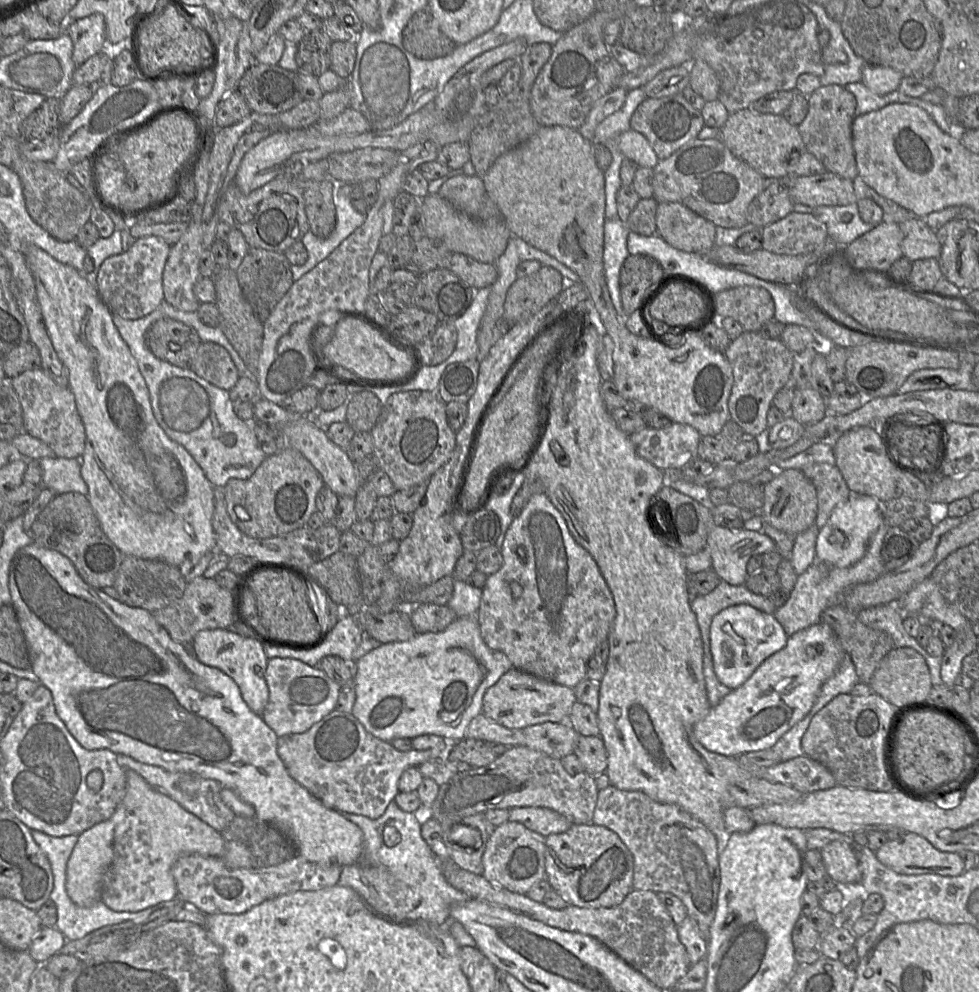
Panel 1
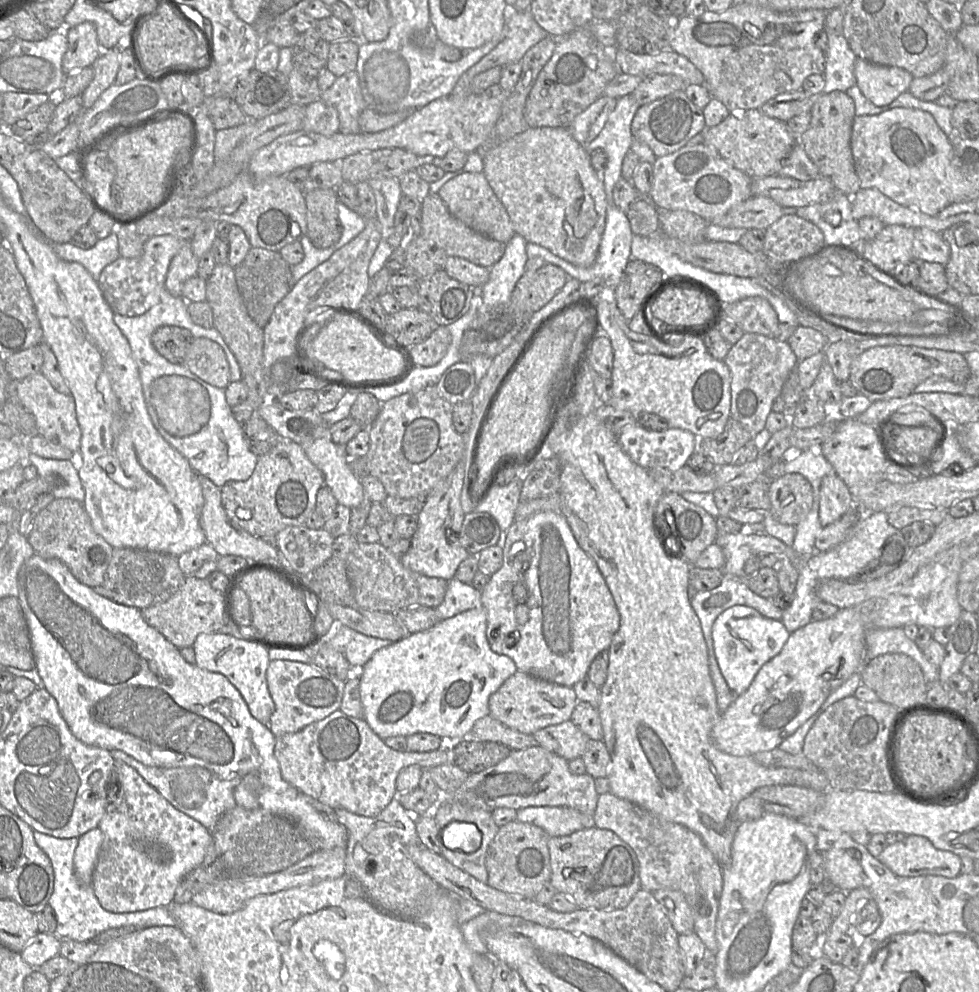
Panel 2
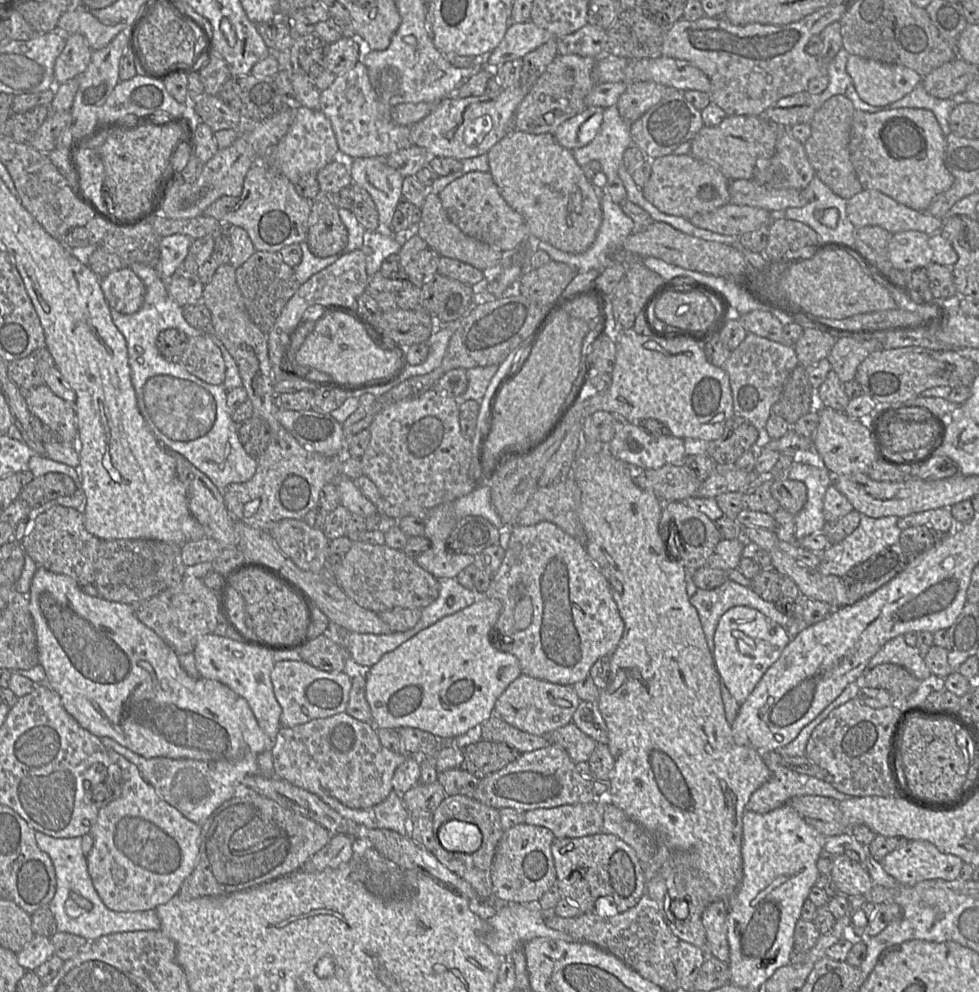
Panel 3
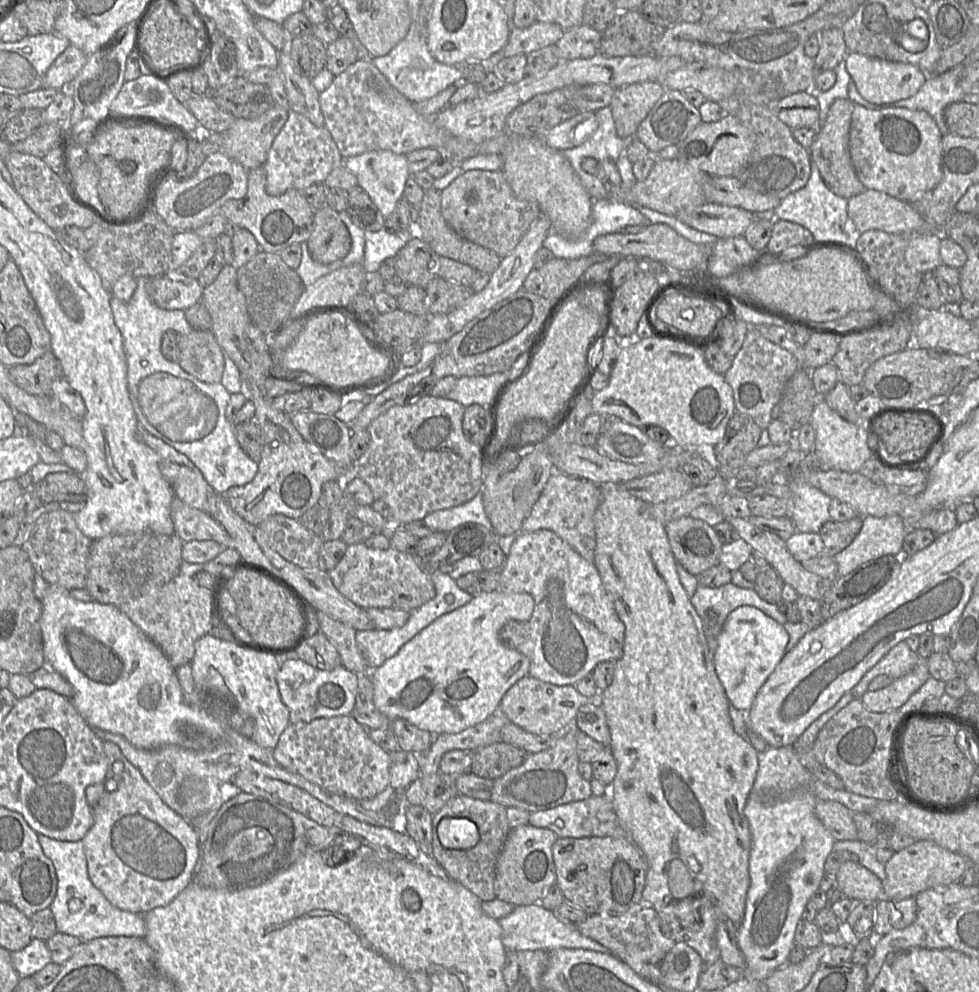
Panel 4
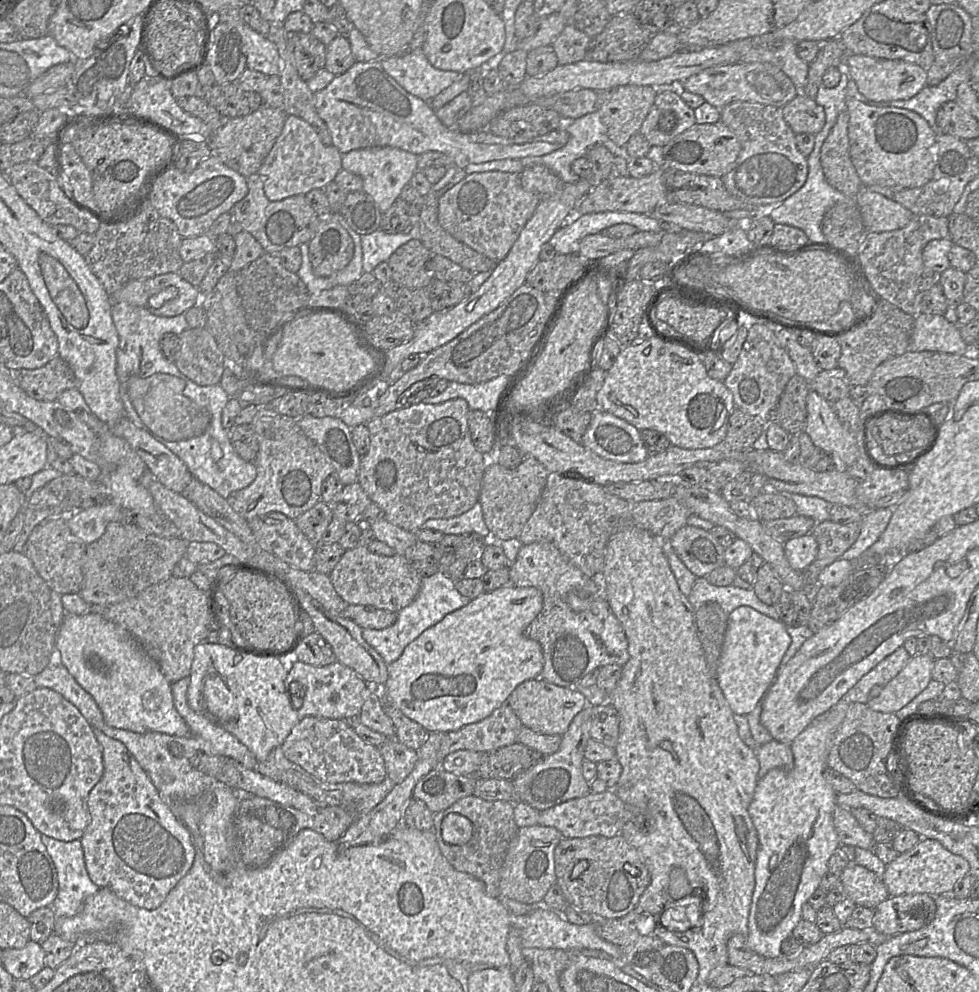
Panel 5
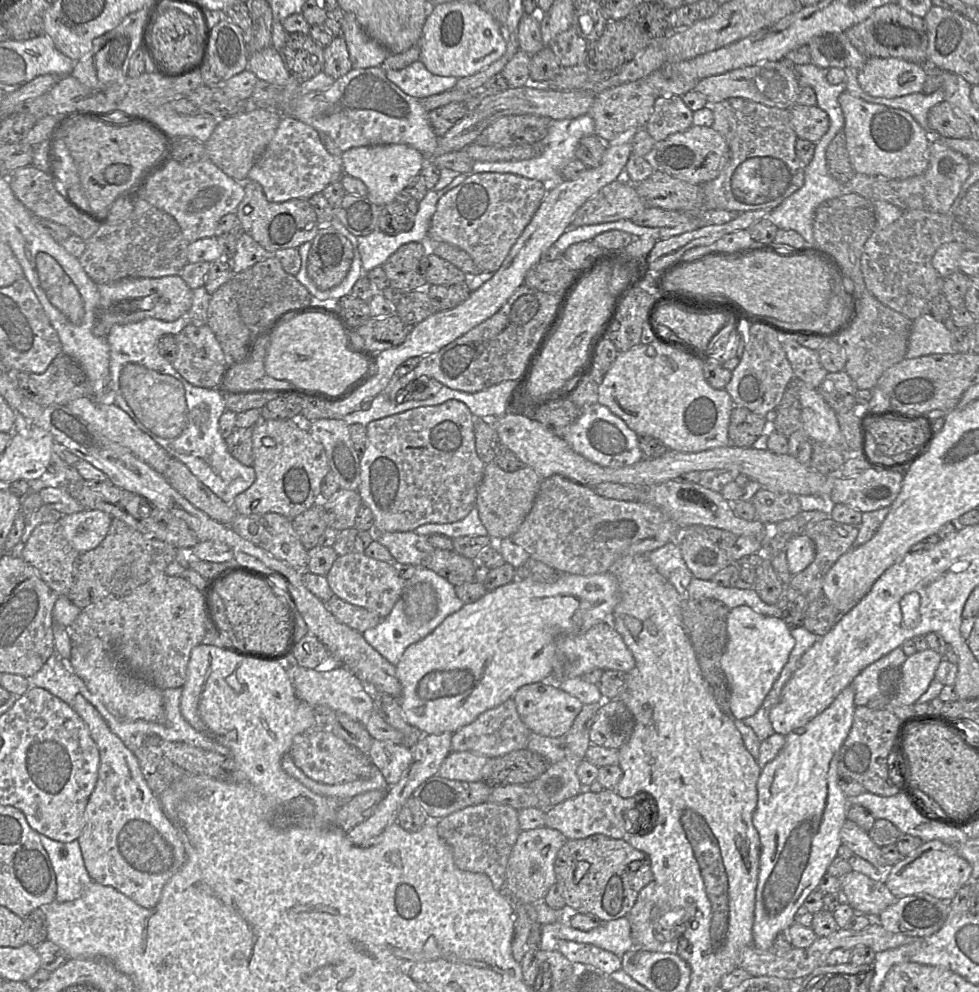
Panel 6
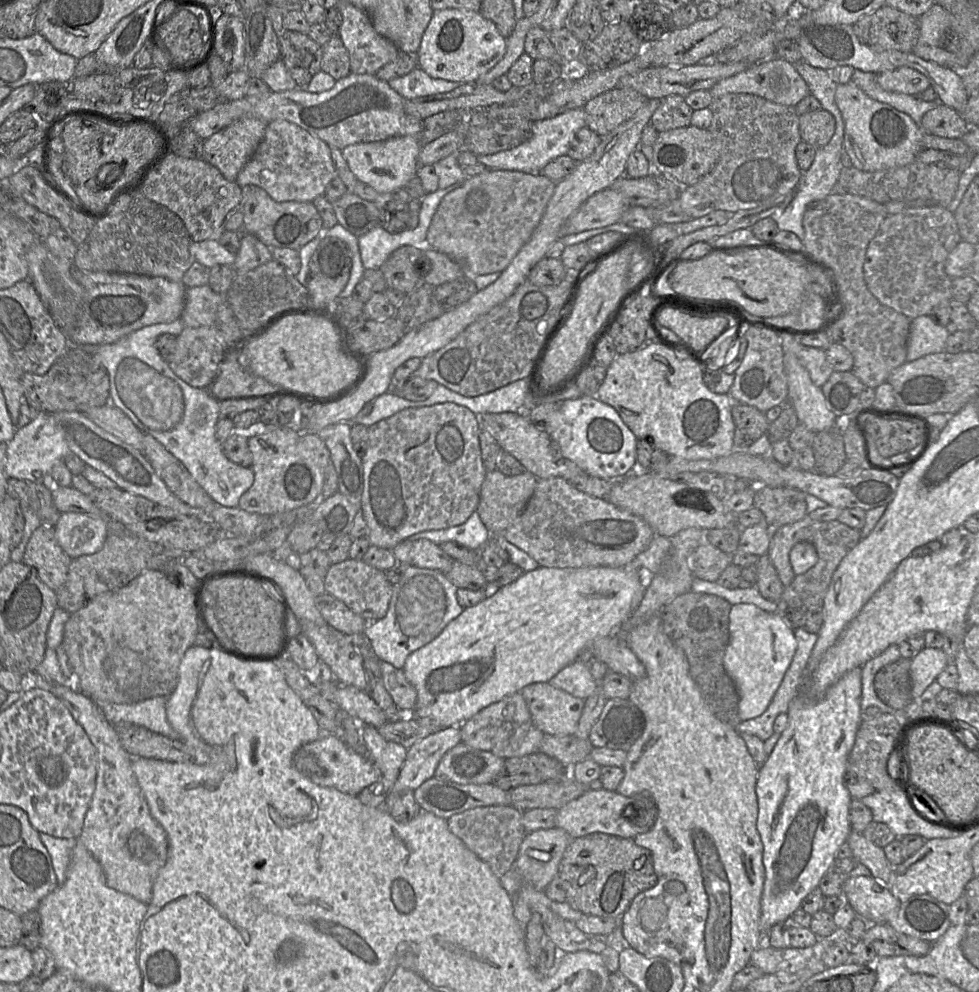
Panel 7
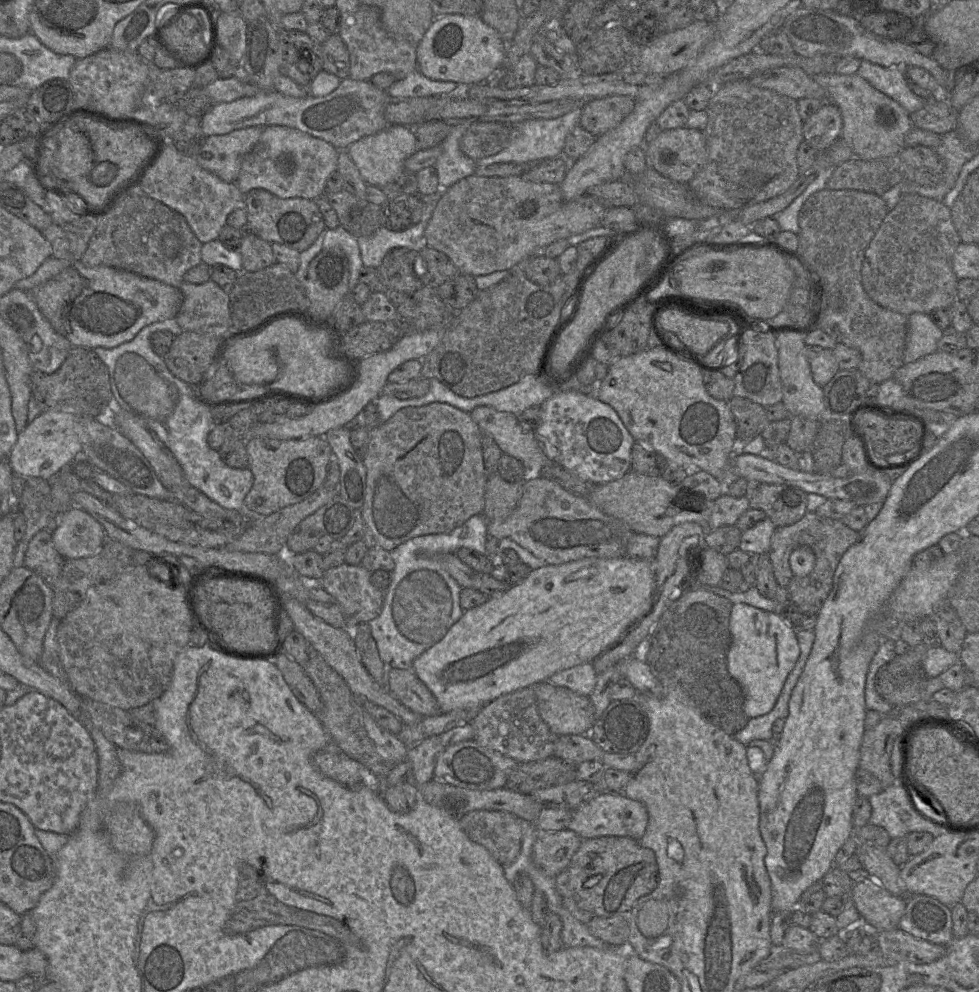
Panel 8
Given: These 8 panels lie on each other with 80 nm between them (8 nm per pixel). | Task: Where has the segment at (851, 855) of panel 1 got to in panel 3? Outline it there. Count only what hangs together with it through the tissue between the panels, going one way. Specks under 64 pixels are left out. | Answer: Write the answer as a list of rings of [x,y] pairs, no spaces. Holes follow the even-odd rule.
[[[844,854],[835,855],[830,875],[839,892],[847,896],[863,896],[874,886],[860,862]]]

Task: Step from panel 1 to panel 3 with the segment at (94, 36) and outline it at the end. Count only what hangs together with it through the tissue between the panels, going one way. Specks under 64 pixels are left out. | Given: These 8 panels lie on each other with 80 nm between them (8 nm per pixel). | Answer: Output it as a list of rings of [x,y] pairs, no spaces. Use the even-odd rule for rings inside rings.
[[[81,34],[66,36],[66,45],[54,65],[55,85],[79,77],[87,69],[93,52]]]

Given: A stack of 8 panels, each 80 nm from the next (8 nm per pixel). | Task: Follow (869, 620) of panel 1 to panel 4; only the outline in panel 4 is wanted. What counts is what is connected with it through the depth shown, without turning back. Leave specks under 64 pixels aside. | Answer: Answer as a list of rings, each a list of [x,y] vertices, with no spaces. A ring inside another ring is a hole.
[[[905,640],[891,648],[850,691],[855,698],[861,698],[868,691],[868,685],[873,678],[886,674],[899,678],[908,674],[919,662],[919,654],[909,648]]]

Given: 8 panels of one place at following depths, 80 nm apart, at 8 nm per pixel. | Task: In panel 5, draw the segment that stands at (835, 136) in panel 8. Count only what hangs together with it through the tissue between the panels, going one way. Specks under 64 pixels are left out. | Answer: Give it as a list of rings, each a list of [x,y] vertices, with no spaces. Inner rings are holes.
[[[797,94],[781,108],[784,120],[795,134],[817,134],[825,124],[822,106],[804,94]]]

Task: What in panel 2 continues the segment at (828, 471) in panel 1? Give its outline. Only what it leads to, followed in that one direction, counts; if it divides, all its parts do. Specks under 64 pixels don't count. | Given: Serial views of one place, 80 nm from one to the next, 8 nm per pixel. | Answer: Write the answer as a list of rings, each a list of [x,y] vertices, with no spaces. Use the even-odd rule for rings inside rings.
[[[836,474],[822,479],[820,486],[819,521],[825,527],[852,510],[854,498],[850,488]]]

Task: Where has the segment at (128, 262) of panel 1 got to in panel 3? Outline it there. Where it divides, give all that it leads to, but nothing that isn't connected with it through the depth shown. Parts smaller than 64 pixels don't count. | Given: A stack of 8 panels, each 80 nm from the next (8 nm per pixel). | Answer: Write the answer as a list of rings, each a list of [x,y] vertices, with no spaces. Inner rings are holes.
[[[173,234],[161,239],[156,270],[163,281],[170,280],[182,265],[193,240],[195,239],[182,234]],[[131,268],[111,272],[100,280],[100,286],[110,309],[114,309],[121,314],[133,314],[143,305],[146,287]]]

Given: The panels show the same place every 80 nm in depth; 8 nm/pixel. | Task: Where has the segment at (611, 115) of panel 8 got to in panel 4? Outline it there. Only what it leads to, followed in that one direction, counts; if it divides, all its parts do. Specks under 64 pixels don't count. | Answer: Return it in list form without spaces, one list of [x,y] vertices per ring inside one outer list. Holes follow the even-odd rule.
[[[645,81],[615,89],[609,107],[617,135],[627,141],[635,136],[639,125],[666,88],[658,81]]]

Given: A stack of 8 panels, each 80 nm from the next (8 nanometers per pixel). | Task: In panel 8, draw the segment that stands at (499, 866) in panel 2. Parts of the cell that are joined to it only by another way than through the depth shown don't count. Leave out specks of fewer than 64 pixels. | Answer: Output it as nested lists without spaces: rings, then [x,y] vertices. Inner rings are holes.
[[[568,829],[540,833],[533,845],[532,860],[547,875],[556,877],[567,868],[582,841],[574,831]]]

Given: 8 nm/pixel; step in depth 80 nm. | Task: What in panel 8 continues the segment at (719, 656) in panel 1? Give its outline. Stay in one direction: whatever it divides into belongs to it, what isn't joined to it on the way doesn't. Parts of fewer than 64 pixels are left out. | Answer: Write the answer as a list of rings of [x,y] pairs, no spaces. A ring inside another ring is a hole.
[[[736,603],[731,610],[730,632],[727,668],[743,689],[744,712],[749,719],[767,714],[776,704],[785,680],[799,658],[796,630],[781,615],[749,604]]]

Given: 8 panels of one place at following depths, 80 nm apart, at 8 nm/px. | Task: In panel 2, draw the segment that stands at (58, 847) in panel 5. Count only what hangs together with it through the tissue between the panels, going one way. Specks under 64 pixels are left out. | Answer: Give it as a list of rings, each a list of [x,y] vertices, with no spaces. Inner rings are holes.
[[[34,831],[36,844],[49,857],[54,872],[54,888],[48,904],[53,908],[57,920],[55,935],[60,939],[88,942],[97,938],[102,932],[119,927],[131,926],[145,929],[154,926],[175,925],[167,907],[160,906],[137,912],[115,913],[105,910],[97,899],[92,884],[81,884],[74,871],[74,853],[79,838],[57,838]]]

